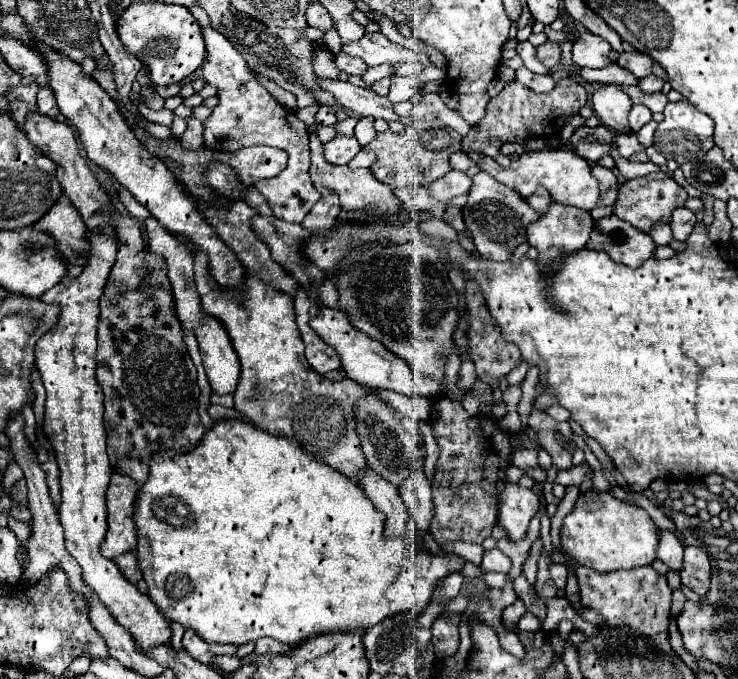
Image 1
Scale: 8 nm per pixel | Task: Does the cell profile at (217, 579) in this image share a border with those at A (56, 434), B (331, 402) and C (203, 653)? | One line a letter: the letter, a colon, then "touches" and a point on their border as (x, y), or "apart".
A: touches (158, 608)
B: touches (302, 450)
C: touches (198, 635)

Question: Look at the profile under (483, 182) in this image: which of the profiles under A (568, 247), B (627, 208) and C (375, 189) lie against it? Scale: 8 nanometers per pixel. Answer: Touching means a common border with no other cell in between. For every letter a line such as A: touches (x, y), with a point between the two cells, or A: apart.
A: touches (527, 226)
B: apart
C: apart

